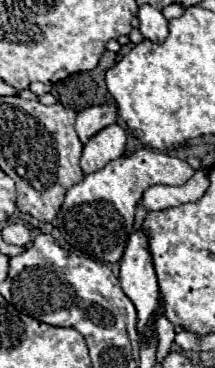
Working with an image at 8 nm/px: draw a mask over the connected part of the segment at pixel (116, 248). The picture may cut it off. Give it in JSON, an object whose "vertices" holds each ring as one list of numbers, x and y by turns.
{"vertices":[[136,148,130,156,112,160,102,170,84,176,80,184,66,192,66,200,58,212,58,230,76,250,104,262,118,262,134,228,134,212,142,192,154,184,186,184,194,172,186,160,152,148]]}

